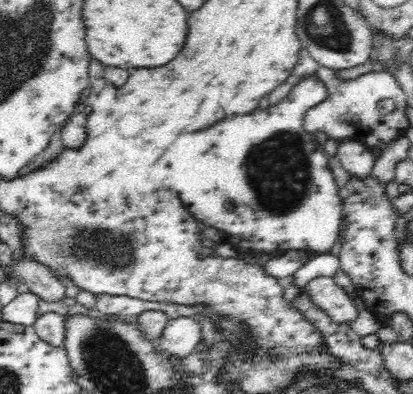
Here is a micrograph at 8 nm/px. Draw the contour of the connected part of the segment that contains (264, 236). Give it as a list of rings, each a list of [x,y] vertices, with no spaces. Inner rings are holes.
[[[310,78],[296,86],[284,102],[246,116],[226,116],[208,128],[192,132],[180,150],[176,176],[184,208],[198,222],[224,232],[228,238],[224,241],[244,260],[263,255],[274,258],[287,251],[302,251],[312,258],[330,254],[338,244],[345,218],[344,199],[340,197],[340,186],[328,165],[329,156],[322,142],[306,129],[304,122],[306,110],[318,104],[326,93],[322,84]]]

